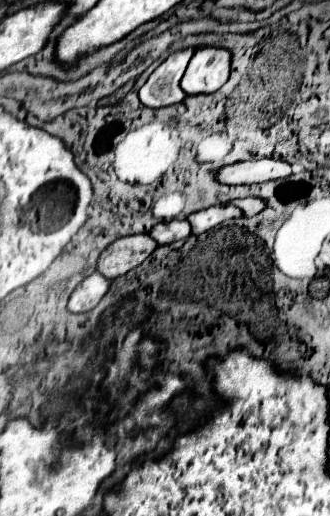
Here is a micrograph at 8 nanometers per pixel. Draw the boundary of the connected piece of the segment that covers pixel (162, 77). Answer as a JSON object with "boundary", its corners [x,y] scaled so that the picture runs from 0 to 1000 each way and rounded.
{"boundary":[[[585,95],[530,99],[524,107],[512,107],[500,114],[500,122],[488,122],[458,141],[445,161],[421,172],[427,200],[458,211],[488,211],[488,207],[548,200],[561,192],[561,180],[542,169],[542,157],[555,149],[579,110],[585,110]]]}

